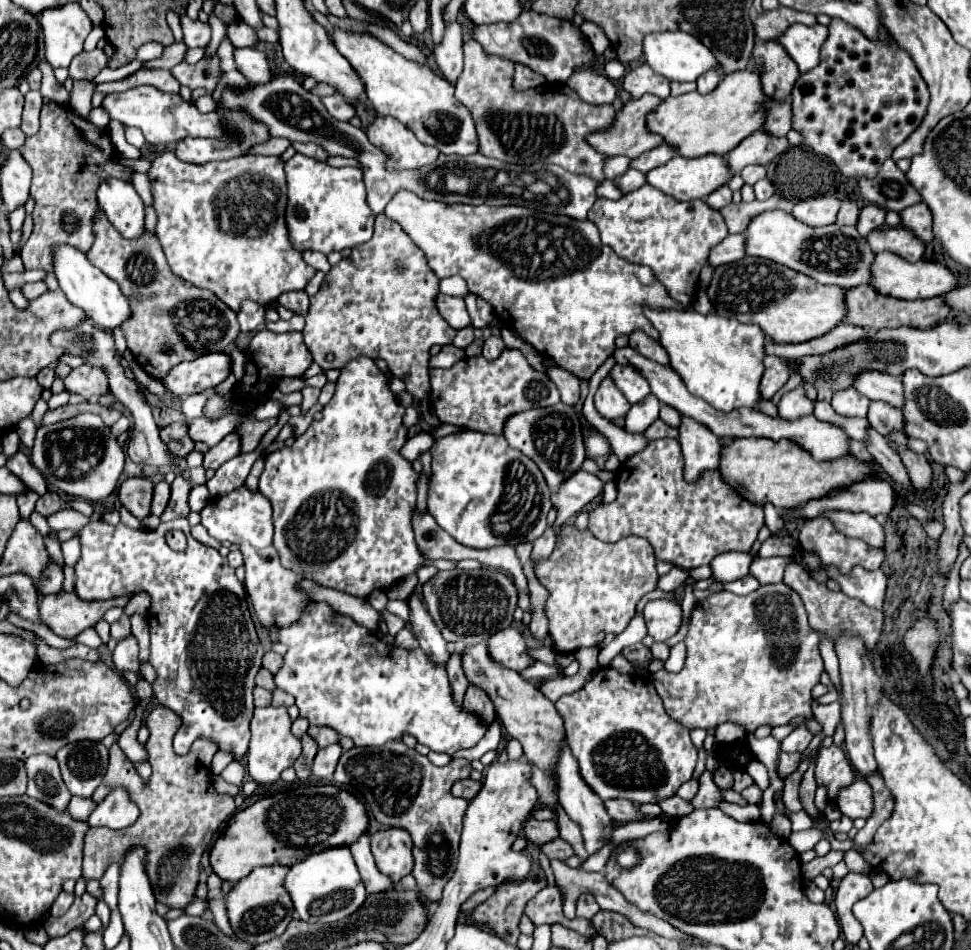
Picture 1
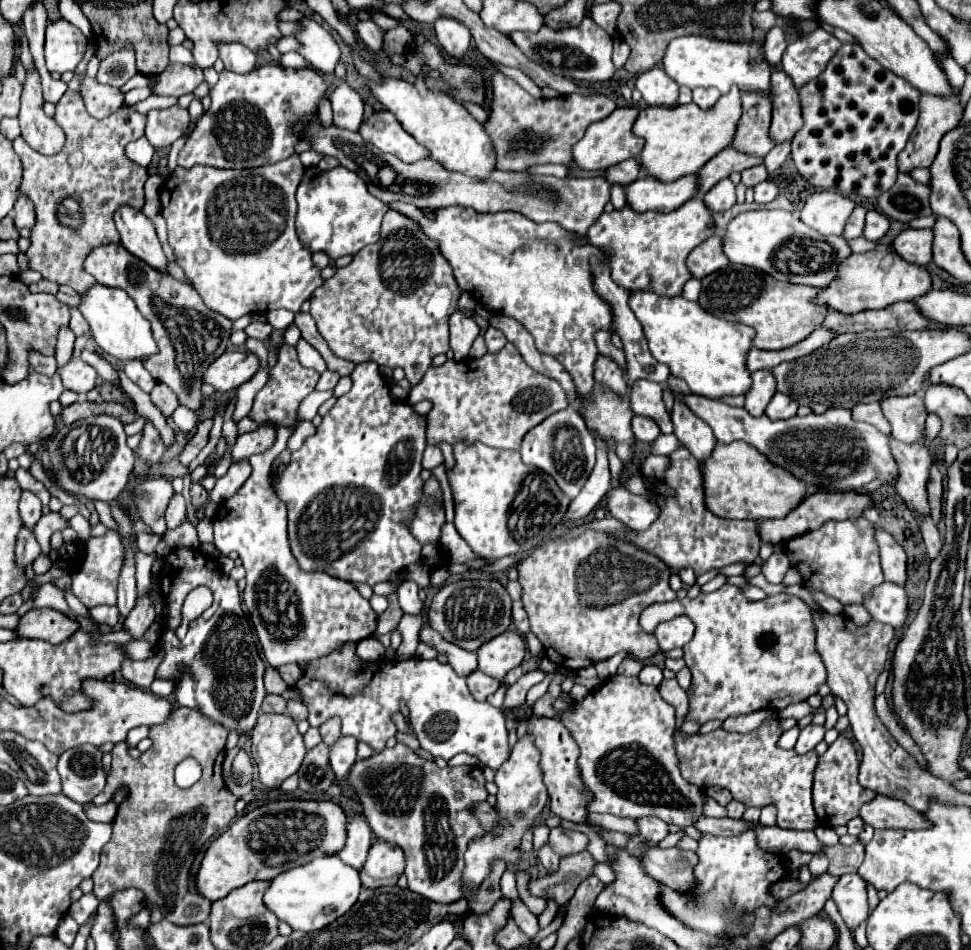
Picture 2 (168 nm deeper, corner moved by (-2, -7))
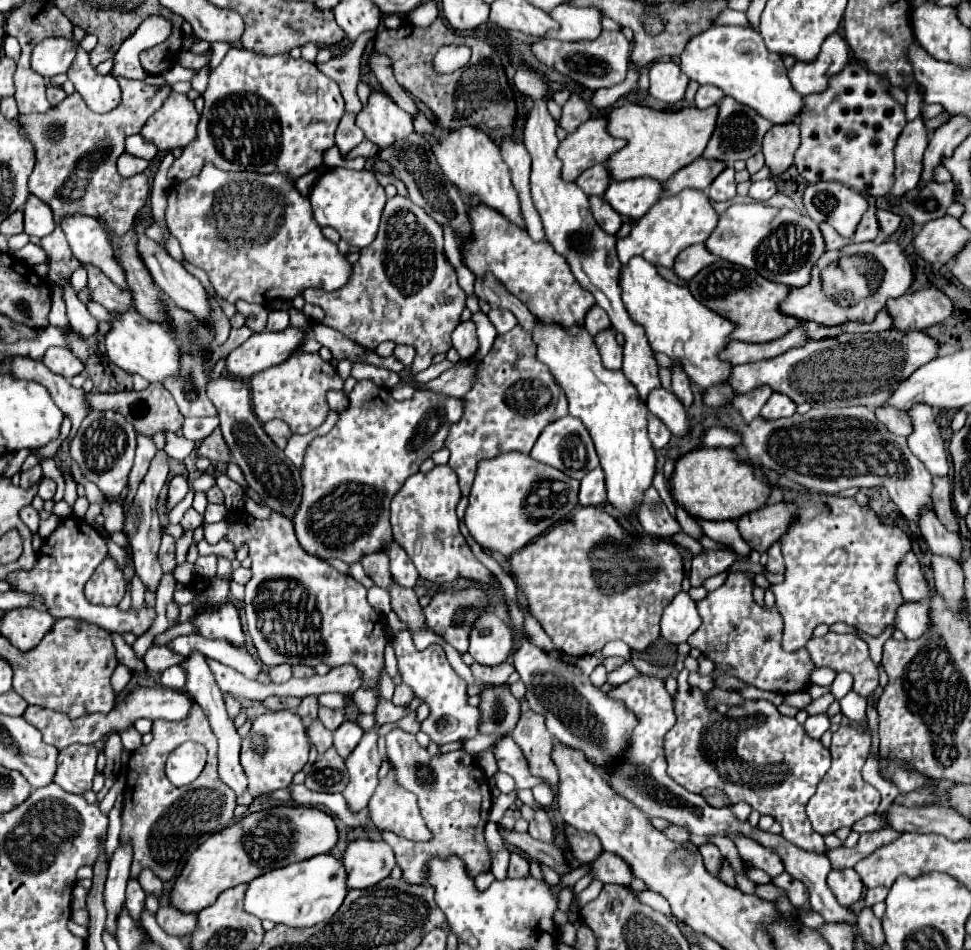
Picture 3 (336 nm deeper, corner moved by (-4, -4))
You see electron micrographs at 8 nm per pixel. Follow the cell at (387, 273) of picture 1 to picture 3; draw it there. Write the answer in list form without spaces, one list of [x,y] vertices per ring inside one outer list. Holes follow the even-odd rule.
[[[394,196],[386,202],[382,212],[382,222],[376,240],[360,250],[360,258],[352,268],[352,274],[348,282],[334,290],[306,290],[302,294],[306,302],[318,304],[324,310],[324,326],[330,326],[338,332],[342,332],[346,338],[362,346],[364,350],[374,350],[380,342],[394,342],[394,344],[408,344],[414,346],[416,356],[410,366],[412,374],[418,374],[426,370],[432,364],[434,354],[448,352],[452,348],[450,332],[458,326],[460,314],[466,306],[466,294],[458,286],[456,272],[446,260],[444,248],[442,248],[442,228],[434,218],[430,218],[420,206],[416,206],[410,198]]]

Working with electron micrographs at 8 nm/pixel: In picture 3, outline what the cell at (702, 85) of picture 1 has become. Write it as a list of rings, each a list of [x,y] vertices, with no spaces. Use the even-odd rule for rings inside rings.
[[[700,86],[698,92],[696,92],[696,100],[694,102],[696,102],[698,108],[708,108],[712,104],[718,104],[722,100],[722,96],[724,96],[724,92],[714,88],[714,86]]]

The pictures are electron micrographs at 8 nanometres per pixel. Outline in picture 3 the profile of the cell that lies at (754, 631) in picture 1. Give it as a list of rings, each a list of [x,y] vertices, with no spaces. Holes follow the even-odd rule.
[[[730,572],[726,582],[696,602],[702,626],[688,638],[692,650],[714,662],[718,672],[738,678],[748,686],[772,690],[782,696],[806,692],[810,676],[816,670],[806,648],[786,652],[782,648],[782,616],[776,606],[760,606],[752,598],[752,582],[744,572]]]

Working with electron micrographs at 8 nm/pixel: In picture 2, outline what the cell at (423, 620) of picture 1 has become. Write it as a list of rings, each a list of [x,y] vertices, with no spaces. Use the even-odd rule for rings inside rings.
[[[410,579],[402,581],[402,585],[398,587],[396,595],[398,595],[398,603],[400,603],[400,607],[402,607],[404,613],[416,615],[416,613],[422,611],[422,601],[418,597],[418,589],[420,587],[414,581],[410,581]]]

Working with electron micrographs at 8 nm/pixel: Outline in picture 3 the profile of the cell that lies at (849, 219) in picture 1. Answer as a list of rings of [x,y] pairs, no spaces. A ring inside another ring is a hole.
[[[870,206],[866,214],[862,216],[856,232],[854,232],[854,242],[868,242],[878,236],[878,220],[876,220],[876,208]]]

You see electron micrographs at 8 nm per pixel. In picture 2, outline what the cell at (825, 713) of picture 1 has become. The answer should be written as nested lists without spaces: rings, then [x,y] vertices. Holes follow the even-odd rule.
[[[796,703],[796,705],[788,705],[784,711],[776,711],[776,713],[778,713],[780,719],[786,719],[786,717],[800,719],[800,717],[804,717],[804,715],[808,715],[808,713],[812,713],[812,711],[820,713],[820,711],[824,711],[824,709],[810,709],[806,703]]]

